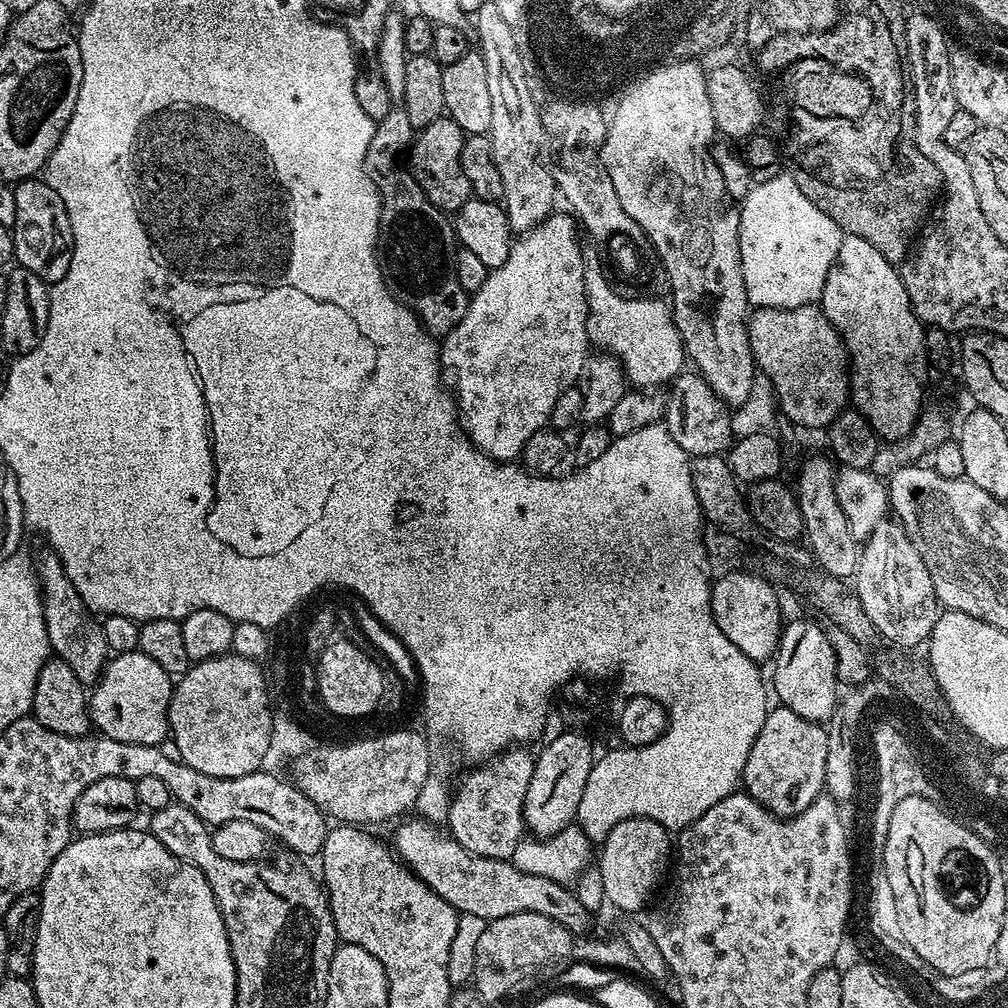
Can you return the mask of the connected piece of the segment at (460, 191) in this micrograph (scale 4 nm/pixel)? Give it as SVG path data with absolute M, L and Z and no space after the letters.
M445 114L430 122L430 126L421 128L415 133L410 151L406 156L406 163L412 170L412 177L416 179L428 201L441 213L454 214L472 196L472 187L460 161L460 151L465 139L465 132Z

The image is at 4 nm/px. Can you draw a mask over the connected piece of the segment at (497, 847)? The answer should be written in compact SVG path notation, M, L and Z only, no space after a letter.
M511 748L492 757L483 764L473 767L460 780L457 788L453 789L449 806L446 826L450 829L452 839L460 846L478 854L479 857L498 858L499 860L511 859L511 856L520 841L524 838L524 804L526 789L533 777L535 757L527 753L524 748Z

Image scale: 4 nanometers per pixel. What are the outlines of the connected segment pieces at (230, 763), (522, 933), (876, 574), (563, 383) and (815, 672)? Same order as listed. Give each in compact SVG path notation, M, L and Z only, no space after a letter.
M225 654L195 661L183 676L175 681L172 701L168 711L170 738L178 742L175 755L186 766L198 770L198 774L210 774L214 778L242 778L242 774L261 771L268 751L274 748L270 738L270 709L265 704L264 687L260 676L262 667L250 657Z
M523 912L487 921L482 930L482 938L478 938L474 988L482 996L500 996L504 989L525 973L532 972L533 968L540 967L547 960L552 960L553 956L567 953L573 940L571 932L542 914Z
M886 518L868 535L860 549L854 591L877 633L890 645L923 645L936 625L938 603L930 573L903 525Z
M556 210L553 211L552 215L547 216L538 227L531 228L529 232L513 239L510 254L506 254L506 262L502 262L502 266L491 269L486 282L482 282L482 286L477 292L471 293L466 318L462 318L462 322L458 322L458 326L454 326L454 330L450 330L450 334L443 337L442 343L439 345L441 365L447 371L449 368L452 371L453 378L456 379L454 399L458 409L458 419L464 433L468 435L472 445L480 452L485 452L491 460L515 461L523 453L527 440L538 429L545 427L551 421L554 402L558 402L558 394L562 394L566 389L573 387L577 383L576 379L580 380L585 375L585 365L590 357L590 350L588 350L588 348L590 349L588 299L584 293L586 261L584 261L584 252L580 249L580 240L576 237L576 230L578 231L577 221L571 215L563 216L560 210Z
M792 620L789 624L787 621L780 633L780 644L776 648L772 666L770 684L774 689L775 699L777 696L780 699L777 701L783 707L794 710L794 714L798 714L798 718L806 718L815 724L824 724L830 720L836 706L838 681L836 679L834 649L830 646L829 639L826 638L824 628L820 624L818 626L812 620Z

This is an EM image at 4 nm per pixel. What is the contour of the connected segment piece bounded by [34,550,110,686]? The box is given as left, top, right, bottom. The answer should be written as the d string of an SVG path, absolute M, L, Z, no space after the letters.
M44 550L44 553L35 559L34 570L41 585L43 618L46 622L49 649L57 659L70 666L70 670L85 686L94 684L98 681L110 656L101 621L86 606L78 590L74 589L65 572L64 564L54 552Z

